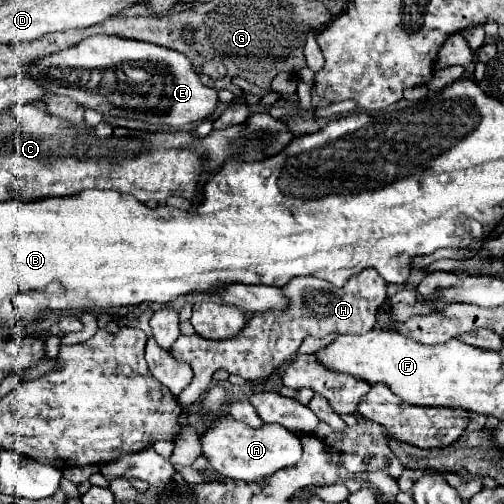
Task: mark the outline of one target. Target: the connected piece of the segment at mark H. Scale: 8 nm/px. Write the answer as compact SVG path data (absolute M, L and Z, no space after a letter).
M366 269L366 273L350 279L342 289L332 289L332 285L318 281L316 277L296 277L282 291L286 297L290 297L290 309L286 309L286 313L256 313L248 319L246 329L238 333L238 337L226 341L210 341L200 335L180 335L168 349L178 361L188 363L194 371L192 385L178 395L178 403L182 407L178 421L180 429L188 423L192 405L210 389L214 371L226 369L228 373L240 375L254 385L264 385L282 363L298 353L298 347L306 335L326 337L328 333L358 335L372 331L376 323L376 309L388 297L388 283L374 273L374 269Z

